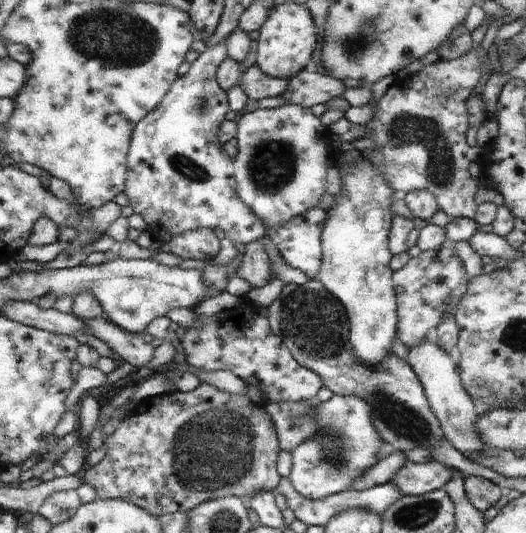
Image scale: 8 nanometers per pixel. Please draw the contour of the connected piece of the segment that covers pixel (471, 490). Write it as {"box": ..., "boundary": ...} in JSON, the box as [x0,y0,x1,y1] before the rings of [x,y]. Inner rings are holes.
{"box":[462,477,504,513],"boundary":[[[467,477],[463,480],[462,487],[469,504],[481,513],[503,500],[504,491],[481,477]]]}

